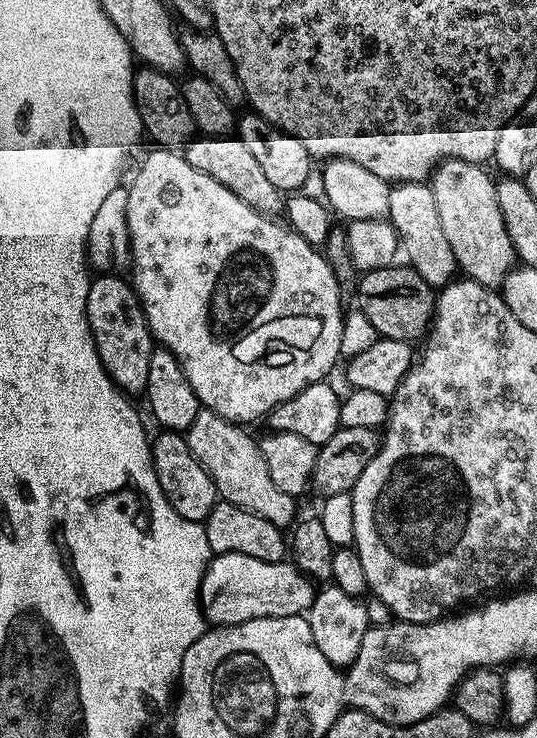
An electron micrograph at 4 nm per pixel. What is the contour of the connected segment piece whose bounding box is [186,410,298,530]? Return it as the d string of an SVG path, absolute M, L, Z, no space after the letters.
M201 410L198 418L194 418L188 428L186 439L194 458L198 458L200 465L210 474L223 503L250 510L266 518L266 522L274 522L274 526L281 530L287 529L297 519L297 501L290 494L278 490L278 486L274 486L270 479L270 470L266 470L266 462L260 453L260 445L254 436L252 440L248 430L218 414Z

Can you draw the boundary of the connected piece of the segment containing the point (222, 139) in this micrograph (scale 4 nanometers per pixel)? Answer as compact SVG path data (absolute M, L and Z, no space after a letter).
M196 134L183 145L182 154L194 170L202 170L202 174L210 174L214 182L222 182L226 190L238 194L246 206L258 210L263 216L279 217L284 210L285 193L270 182L270 177L262 170L261 164L254 159L254 154L240 140L239 136L229 134L226 136L206 136Z

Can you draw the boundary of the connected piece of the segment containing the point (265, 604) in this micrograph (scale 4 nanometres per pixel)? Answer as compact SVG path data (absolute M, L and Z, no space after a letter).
M221 552L213 555L204 572L200 583L200 609L209 625L241 624L254 618L307 613L316 593L313 581L291 562L262 562L262 558L250 558L250 554Z

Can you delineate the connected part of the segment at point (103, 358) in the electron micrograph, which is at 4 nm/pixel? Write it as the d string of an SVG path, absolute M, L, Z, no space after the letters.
M100 274L89 283L86 294L88 329L92 331L98 358L116 387L125 394L143 393L148 387L154 337L148 329L148 319L135 288L125 277L123 280L120 276L123 275Z

